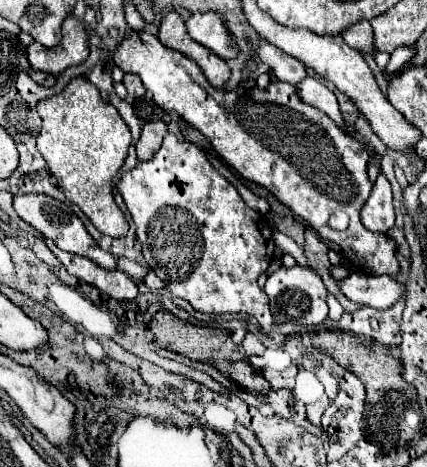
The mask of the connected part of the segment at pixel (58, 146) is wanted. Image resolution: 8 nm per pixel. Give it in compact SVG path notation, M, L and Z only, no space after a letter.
M75 77L61 93L39 101L37 111L42 119L37 149L45 157L57 187L63 189L65 197L75 203L103 235L125 237L129 225L113 201L111 179L127 157L131 133L117 109L101 99L93 83L85 77Z

